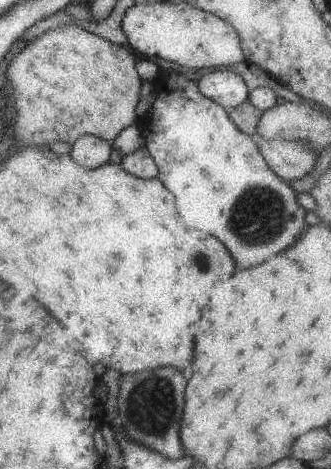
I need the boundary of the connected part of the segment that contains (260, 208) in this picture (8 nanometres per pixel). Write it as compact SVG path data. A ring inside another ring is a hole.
M188 71L162 73L157 82L157 90L157 100L147 116L152 123L150 133L145 137L145 148L158 166L157 178L168 191L180 197L182 195L192 197L192 203L196 205L196 211L192 209L192 213L198 213L194 221L198 223L196 227L206 233L216 233L214 237L218 237L230 249L230 255L234 257L238 269L260 265L270 255L276 255L278 251L290 247L306 231L304 223L306 210L296 200L298 193L268 167L255 142L255 137L241 132L236 127L229 118L228 109L202 95L197 88L197 81Z

